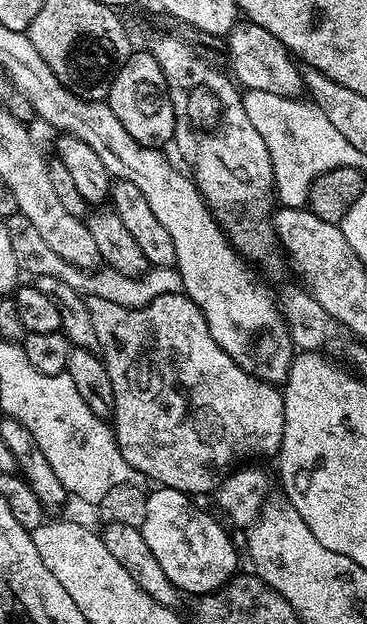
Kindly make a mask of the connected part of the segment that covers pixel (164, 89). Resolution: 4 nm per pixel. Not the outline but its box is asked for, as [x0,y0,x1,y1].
[107,51,175,149]

